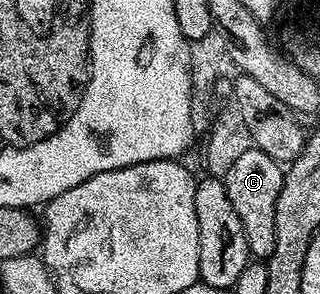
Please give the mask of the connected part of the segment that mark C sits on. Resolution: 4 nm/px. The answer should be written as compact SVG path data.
M250 149L236 158L223 178L227 197L231 197L231 206L243 224L250 256L257 261L268 261L275 249L275 201L279 201L279 189L283 189L285 180L282 164L261 150Z

